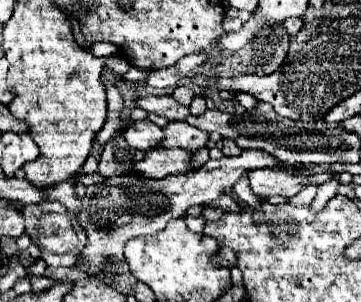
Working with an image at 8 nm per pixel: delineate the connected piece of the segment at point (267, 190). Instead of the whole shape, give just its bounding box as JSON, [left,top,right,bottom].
[248,169,306,199]

